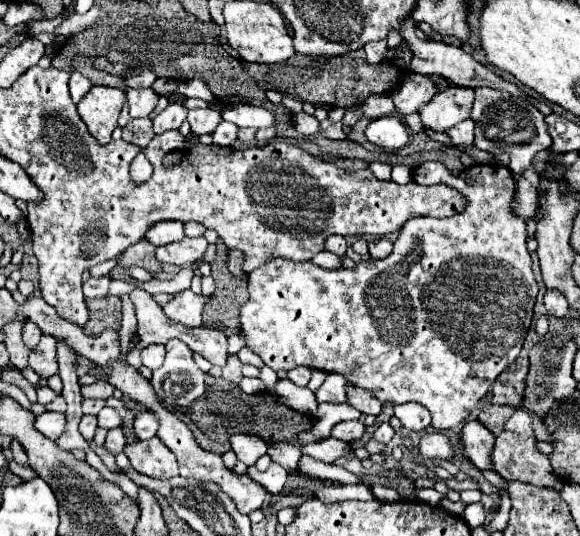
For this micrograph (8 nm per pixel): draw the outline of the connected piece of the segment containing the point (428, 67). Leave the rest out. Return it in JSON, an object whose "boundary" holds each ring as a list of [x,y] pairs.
{"boundary":[[[411,16],[402,22],[401,36],[405,41],[410,43],[411,51],[414,55],[412,57],[412,71],[414,73],[420,73],[420,75],[440,75],[444,79],[448,79],[450,83],[454,85],[460,85],[460,87],[492,87],[492,89],[504,89],[512,95],[518,95],[518,97],[528,97],[516,83],[512,81],[504,81],[502,77],[498,77],[494,71],[490,71],[486,65],[478,63],[474,57],[470,57],[462,47],[454,47],[454,45],[444,45],[440,41],[432,41],[432,43],[426,43],[416,36],[416,22]]]}

